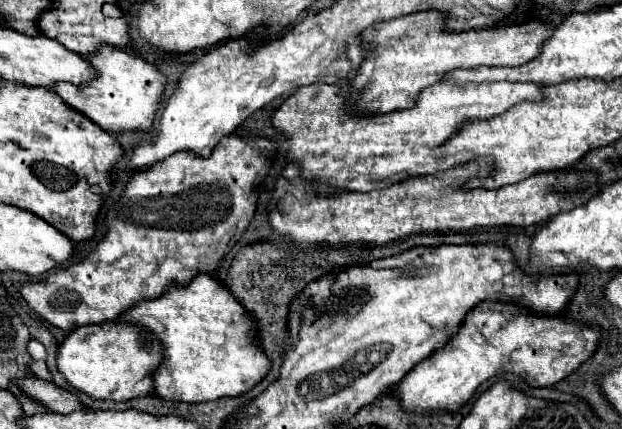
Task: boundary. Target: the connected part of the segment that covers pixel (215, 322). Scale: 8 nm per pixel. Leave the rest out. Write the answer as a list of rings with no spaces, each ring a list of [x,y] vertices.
[[[209,274],[195,276],[193,282],[185,288],[173,286],[161,298],[139,302],[121,318],[141,324],[163,344],[165,356],[159,370],[155,372],[155,394],[165,400],[211,402],[219,398],[237,398],[259,384],[273,366],[273,362],[269,362],[267,354],[261,350],[261,342],[257,342],[255,336],[249,336],[253,330],[253,322],[249,322],[249,314],[245,314],[245,308],[233,298],[233,294],[229,294],[229,290],[225,290],[223,284],[213,280]]]

